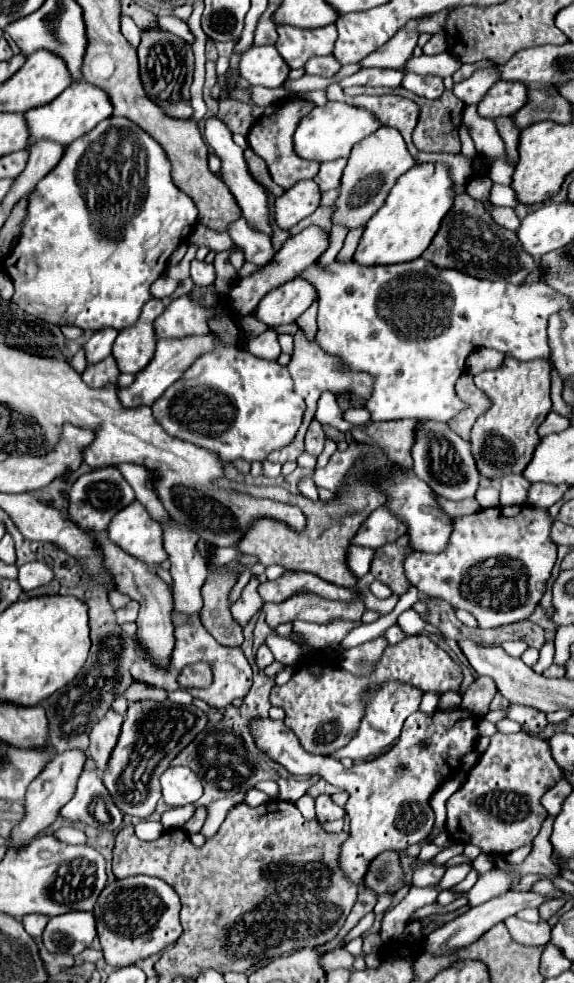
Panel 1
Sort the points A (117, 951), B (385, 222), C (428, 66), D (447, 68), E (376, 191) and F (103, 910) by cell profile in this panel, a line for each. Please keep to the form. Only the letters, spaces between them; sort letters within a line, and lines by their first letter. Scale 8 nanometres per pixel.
A F
B
C D
E

